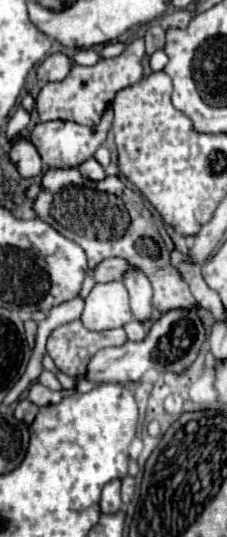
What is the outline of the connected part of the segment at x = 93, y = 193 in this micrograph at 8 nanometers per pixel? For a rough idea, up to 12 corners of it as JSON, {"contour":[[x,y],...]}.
{"contour":[[47,169],[33,209],[81,245],[89,269],[121,255],[153,305],[197,309],[173,241],[117,177]]}

